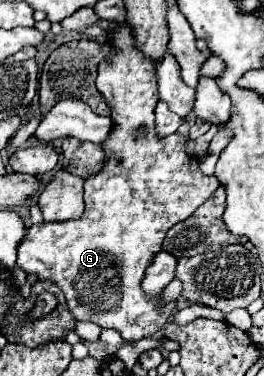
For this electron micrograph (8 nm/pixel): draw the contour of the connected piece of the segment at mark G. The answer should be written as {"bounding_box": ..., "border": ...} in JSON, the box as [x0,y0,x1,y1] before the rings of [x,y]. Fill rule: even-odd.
{"bounding_box":[16,23,218,343],"border":[[[128,23],[114,25],[114,35],[110,37],[112,37],[110,43],[114,47],[114,53],[110,55],[110,61],[102,61],[98,65],[96,87],[112,109],[110,117],[114,121],[114,131],[110,139],[104,143],[108,157],[102,171],[84,181],[84,203],[86,203],[84,217],[64,223],[44,221],[42,225],[32,225],[22,245],[18,247],[16,267],[20,267],[26,275],[36,275],[38,281],[56,283],[62,289],[66,297],[66,305],[74,319],[92,321],[100,327],[118,329],[124,341],[134,343],[162,329],[176,307],[176,303],[168,303],[164,309],[156,309],[160,295],[146,297],[140,289],[140,281],[144,277],[146,267],[152,261],[152,255],[160,251],[162,239],[166,237],[172,225],[176,225],[182,219],[188,219],[204,201],[210,199],[210,195],[218,189],[218,181],[214,177],[206,177],[200,173],[198,159],[192,159],[184,151],[186,139],[182,135],[174,133],[164,141],[156,137],[154,131],[154,107],[158,103],[156,69],[152,61],[134,47],[132,27]],[[138,125],[148,127],[146,137],[140,139],[134,137],[134,129],[138,129]]]}

